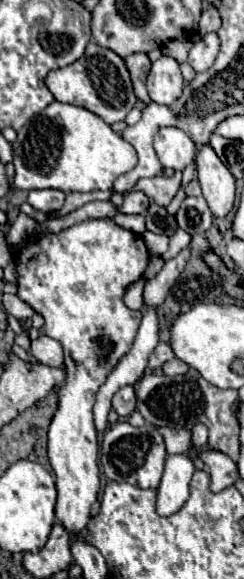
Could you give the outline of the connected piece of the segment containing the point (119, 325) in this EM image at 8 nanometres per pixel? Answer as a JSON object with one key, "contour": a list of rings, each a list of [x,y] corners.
{"contour":[[[108,218],[108,220],[84,220],[84,222],[74,224],[74,226],[66,228],[66,230],[60,230],[58,234],[40,234],[34,242],[26,244],[24,248],[20,248],[20,250],[16,252],[16,270],[18,270],[18,282],[16,282],[18,292],[16,292],[16,296],[18,296],[20,300],[24,300],[28,306],[32,306],[34,312],[38,312],[38,314],[44,318],[44,326],[40,328],[40,334],[58,340],[60,346],[62,346],[62,350],[64,350],[64,372],[66,372],[66,378],[64,378],[64,384],[58,388],[58,408],[56,408],[56,412],[54,412],[54,416],[52,416],[52,420],[50,420],[50,426],[48,426],[48,460],[50,460],[50,466],[52,466],[52,470],[54,470],[54,476],[56,476],[56,490],[58,490],[56,518],[58,518],[60,524],[64,524],[64,528],[70,530],[72,534],[82,534],[82,530],[86,528],[86,524],[88,524],[88,520],[90,520],[90,508],[92,508],[92,504],[94,504],[96,498],[98,498],[98,490],[100,490],[100,478],[98,478],[98,476],[100,476],[100,470],[98,470],[98,436],[96,436],[96,428],[94,428],[94,424],[92,424],[92,404],[94,404],[94,400],[96,400],[98,388],[104,384],[106,376],[116,368],[116,364],[120,362],[120,358],[130,350],[130,346],[132,346],[132,342],[134,342],[134,338],[136,338],[140,320],[142,320],[142,312],[130,310],[130,308],[124,304],[122,296],[124,296],[126,288],[128,288],[132,282],[136,282],[136,280],[142,278],[142,274],[144,274],[144,270],[146,270],[146,266],[148,266],[148,258],[150,258],[150,254],[148,254],[148,250],[146,250],[146,244],[144,244],[142,236],[140,236],[140,234],[134,234],[134,232],[130,232],[130,230],[126,230],[126,228],[120,228],[120,226],[118,226],[114,220],[110,220],[110,218]]]}

